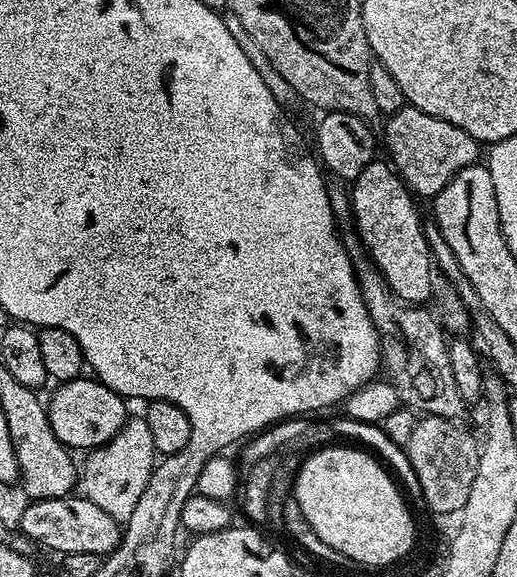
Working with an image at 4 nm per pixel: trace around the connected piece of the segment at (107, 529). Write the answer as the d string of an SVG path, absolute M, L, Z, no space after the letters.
M75 493L56 499L31 501L21 516L18 530L32 544L39 546L40 543L51 551L59 551L60 556L69 553L97 553L106 557L118 547L121 538L120 520L109 517L105 509Z

